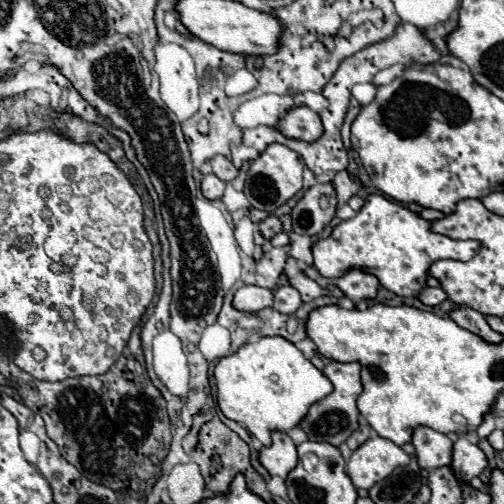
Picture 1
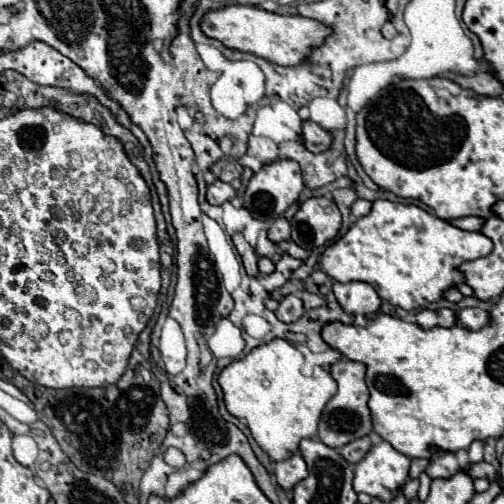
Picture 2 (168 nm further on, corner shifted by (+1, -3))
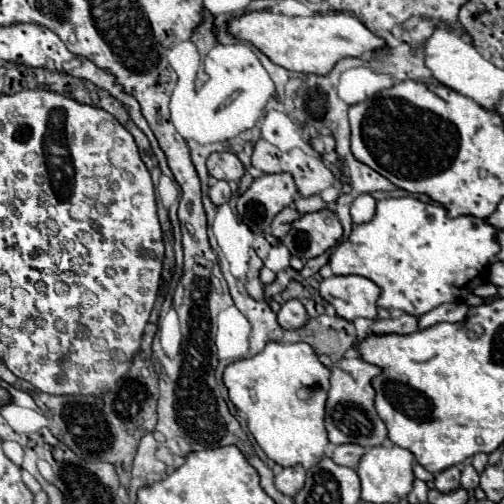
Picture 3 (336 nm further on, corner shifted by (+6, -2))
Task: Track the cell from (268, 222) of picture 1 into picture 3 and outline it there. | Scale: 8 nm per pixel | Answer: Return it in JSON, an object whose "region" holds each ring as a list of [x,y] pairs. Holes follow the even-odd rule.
{"region":[[[294,207],[282,209],[282,211],[274,217],[274,223],[272,223],[272,235],[278,237],[278,239],[282,239],[282,237],[288,233],[290,225],[292,225],[296,219],[300,219],[300,217],[302,217],[302,213],[298,213]]]}

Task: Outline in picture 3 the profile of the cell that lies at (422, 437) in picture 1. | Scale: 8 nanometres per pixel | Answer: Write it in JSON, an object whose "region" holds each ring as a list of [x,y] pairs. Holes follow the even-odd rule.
{"region":[[[450,467],[450,469],[442,471],[442,473],[438,473],[436,479],[434,479],[434,489],[440,491],[440,493],[452,493],[458,487],[460,487],[460,471],[458,471],[458,467]]]}

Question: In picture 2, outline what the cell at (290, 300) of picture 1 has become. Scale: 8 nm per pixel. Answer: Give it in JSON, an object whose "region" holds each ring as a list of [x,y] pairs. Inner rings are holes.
{"region":[[[289,294],[285,296],[281,302],[279,302],[279,308],[275,310],[275,316],[281,320],[281,322],[295,322],[299,320],[303,314],[303,302],[299,296],[295,294]]]}

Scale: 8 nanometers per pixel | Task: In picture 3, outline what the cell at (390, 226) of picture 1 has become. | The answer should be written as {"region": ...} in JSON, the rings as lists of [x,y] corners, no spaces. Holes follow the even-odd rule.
{"region":[[[414,197],[382,199],[376,203],[372,221],[354,225],[350,237],[334,247],[330,267],[334,275],[362,275],[380,287],[378,307],[400,309],[408,315],[420,317],[442,303],[462,303],[478,285],[488,281],[488,265],[500,253],[496,241],[496,227],[472,215],[450,219],[442,205],[422,203]]]}

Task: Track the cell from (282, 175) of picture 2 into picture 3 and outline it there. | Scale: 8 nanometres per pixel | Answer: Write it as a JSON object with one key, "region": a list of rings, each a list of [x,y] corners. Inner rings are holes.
{"region":[[[274,173],[274,175],[264,175],[260,179],[254,179],[250,189],[238,197],[238,215],[240,215],[240,221],[244,225],[248,225],[248,229],[252,233],[268,233],[270,225],[272,225],[272,219],[284,207],[292,205],[294,195],[296,195],[296,185],[294,185],[292,175],[288,175],[288,173]]]}

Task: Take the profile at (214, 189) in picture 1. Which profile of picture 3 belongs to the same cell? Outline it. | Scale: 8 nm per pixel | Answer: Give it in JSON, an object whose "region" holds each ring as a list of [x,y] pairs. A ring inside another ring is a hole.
{"region":[[[216,181],[212,187],[210,187],[210,199],[214,205],[224,205],[230,201],[230,195],[232,195],[232,189],[226,181]]]}

